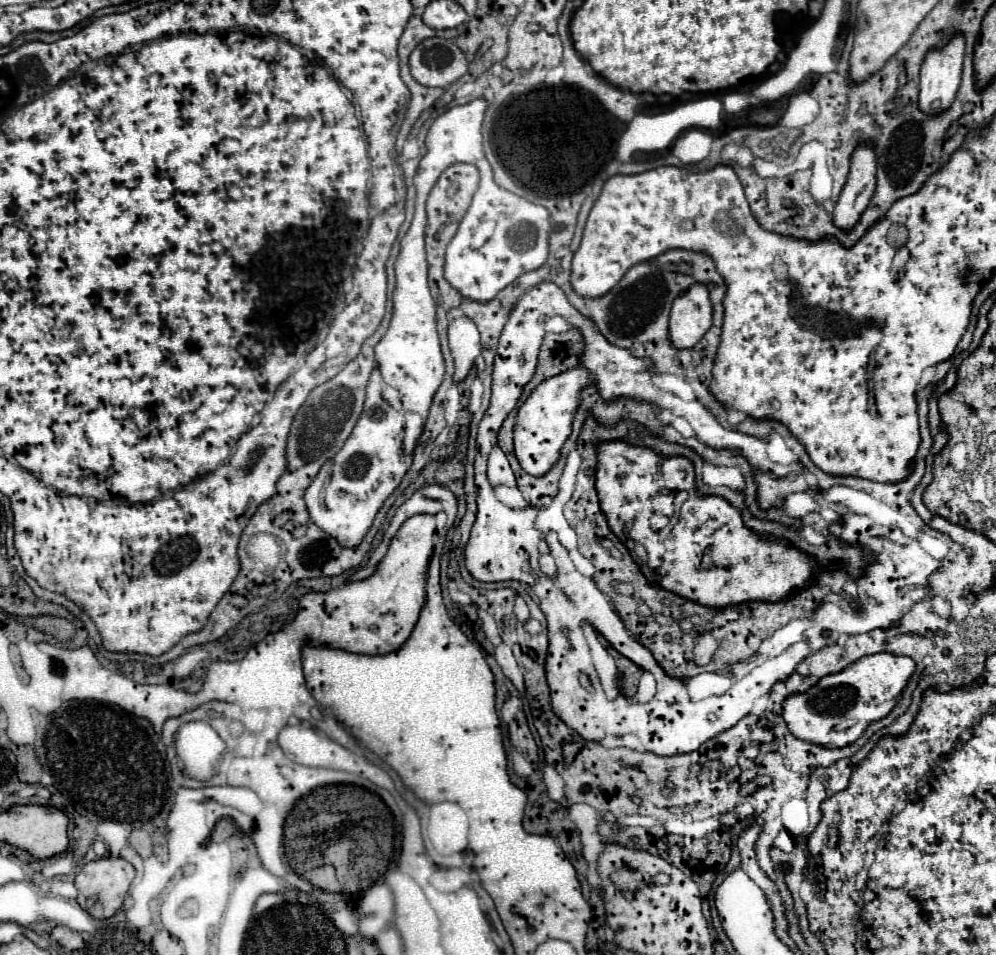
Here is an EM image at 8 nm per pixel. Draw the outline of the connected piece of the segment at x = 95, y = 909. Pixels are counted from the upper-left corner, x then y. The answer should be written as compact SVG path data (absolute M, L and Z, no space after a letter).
M105 857L105 859L89 861L81 867L81 871L75 877L75 885L79 889L77 901L95 919L107 919L121 909L133 877L135 877L135 867L129 861L125 861L123 857L117 857L117 859L115 857Z

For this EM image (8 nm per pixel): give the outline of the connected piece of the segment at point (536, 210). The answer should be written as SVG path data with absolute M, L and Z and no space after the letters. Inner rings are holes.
M479 169L481 183L467 209L457 235L447 245L445 279L475 301L491 301L519 275L539 269L549 255L551 219L543 205L535 205L505 189L493 189L493 171ZM463 249L463 251L461 251Z

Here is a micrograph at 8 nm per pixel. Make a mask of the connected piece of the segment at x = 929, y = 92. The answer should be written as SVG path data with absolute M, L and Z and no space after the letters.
M955 33L941 49L931 49L921 65L919 109L925 113L945 111L959 89L965 39Z

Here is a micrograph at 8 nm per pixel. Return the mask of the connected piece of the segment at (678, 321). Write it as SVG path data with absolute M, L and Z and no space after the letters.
M701 283L691 285L683 295L673 301L671 307L671 321L669 321L669 335L675 347L693 347L713 325L713 305L709 301L709 289Z

